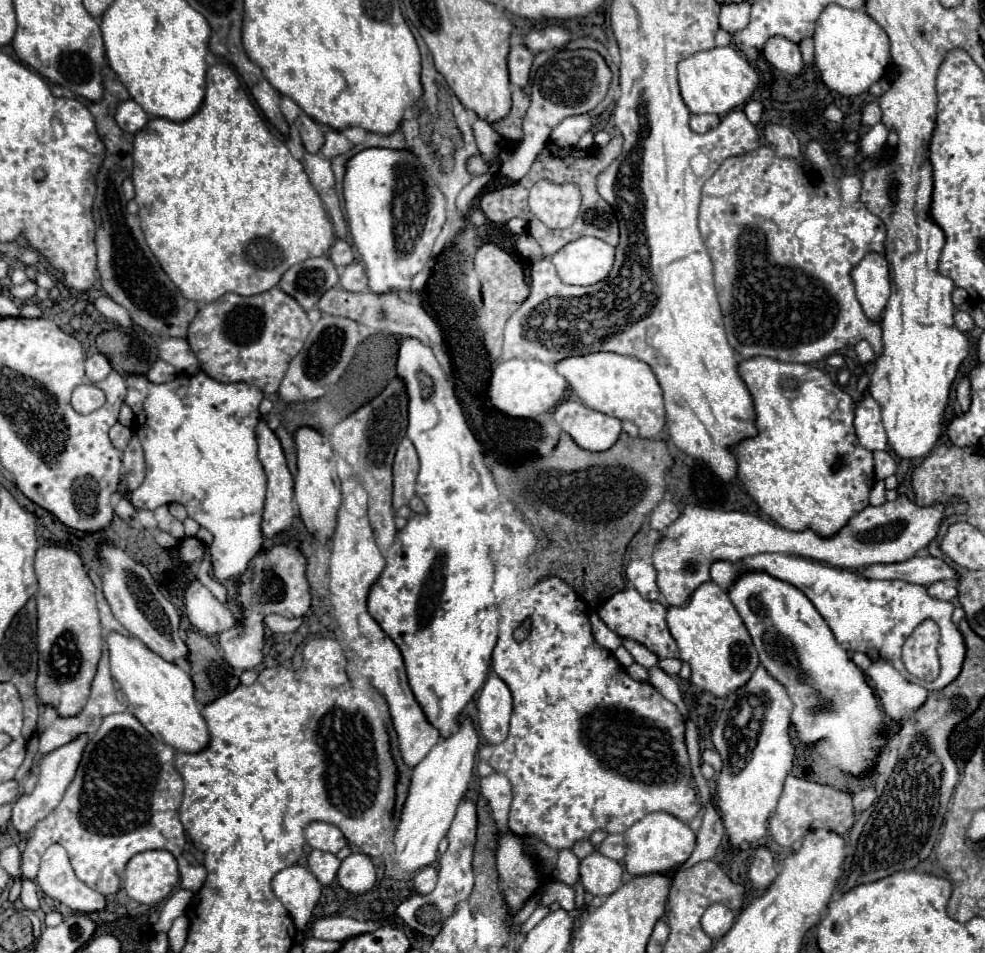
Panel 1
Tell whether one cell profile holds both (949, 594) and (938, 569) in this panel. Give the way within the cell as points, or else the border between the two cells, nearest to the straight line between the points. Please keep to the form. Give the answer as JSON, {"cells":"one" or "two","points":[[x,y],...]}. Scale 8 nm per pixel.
{"cells":"two","points":[[927,588],[929,585],[932,585],[933,583],[938,583],[939,581],[949,580],[958,582]]}

